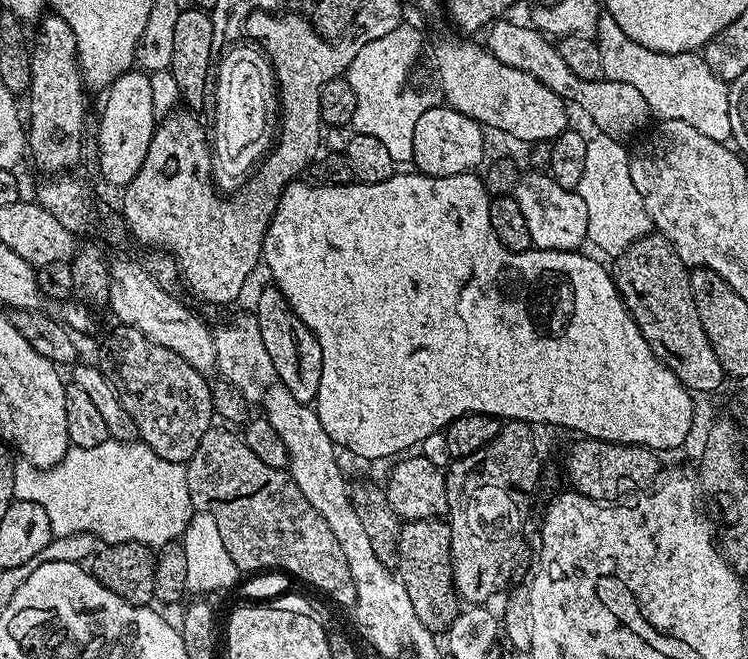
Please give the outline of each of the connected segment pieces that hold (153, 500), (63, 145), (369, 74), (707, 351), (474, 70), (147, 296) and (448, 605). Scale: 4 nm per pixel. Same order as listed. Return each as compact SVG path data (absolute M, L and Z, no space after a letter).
M109 438L102 446L89 448L69 447L68 452L52 468L36 468L30 461L21 459L15 465L15 499L38 502L50 518L53 537L88 532L105 545L138 542L158 550L163 544L179 541L193 514L188 470L166 458L158 458L142 442L125 442Z
M48 14L39 21L36 36L34 32L34 47L31 49L32 53L32 85L26 93L26 100L28 100L28 112L26 108L26 148L42 167L45 168L45 173L48 174L64 174L80 160L80 155L84 152L84 92L86 93L86 85L84 77L80 74L80 61L76 59L76 39L74 38L74 30L70 30L70 26L62 17L55 14Z
M401 22L383 38L374 38L374 42L366 42L366 46L362 46L358 54L354 54L346 73L350 86L354 86L356 99L351 127L356 132L370 134L370 138L378 138L378 142L382 142L382 146L390 150L390 158L394 158L397 166L404 166L404 163L407 165L411 161L414 150L414 126L418 118L422 118L422 114L426 114L426 110L434 104L430 93L419 92L412 85L412 67L420 56L420 32L414 25L408 23Z
M649 234L635 240L625 252L615 257L611 265L612 281L630 316L636 319L642 338L654 350L680 383L693 394L716 392L725 383L726 374L718 362L718 354L702 330L698 310L694 310L694 298L688 281L689 269L680 261L665 236Z
M472 38L460 39L464 40L444 40L436 48L436 72L440 75L440 88L448 99L445 100L447 107L477 120L481 126L497 128L526 142L553 141L569 131L569 105L550 86L542 86L526 70L498 62L483 43L475 44Z
M113 259L110 271L112 277L108 308L117 316L120 324L130 326L134 330L142 330L142 334L158 342L158 346L166 346L166 350L182 354L182 358L186 358L186 362L190 362L194 370L208 374L215 369L213 329L208 329L178 297L171 296L168 293L171 291L158 283L143 263L135 264L132 260Z
M440 518L401 523L395 567L400 581L406 586L406 594L410 594L410 602L414 605L414 614L418 614L418 622L422 622L422 626L426 626L433 634L443 633L462 611L461 601L456 595L456 589L452 587L450 525Z

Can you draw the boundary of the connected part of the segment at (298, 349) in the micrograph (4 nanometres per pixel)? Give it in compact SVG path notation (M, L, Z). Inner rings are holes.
M267 287L261 290L254 309L258 330L262 330L262 343L270 353L270 362L274 362L278 383L290 390L290 394L294 394L300 404L311 405L322 382L322 346L318 346L318 338L314 338L306 322L294 314L290 302L286 302L279 288Z

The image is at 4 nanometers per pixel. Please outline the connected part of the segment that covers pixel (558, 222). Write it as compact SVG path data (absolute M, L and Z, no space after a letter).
M525 171L516 183L514 195L537 249L574 252L581 247L580 243L588 240L586 202L582 202L579 191L558 186L558 182L554 182L547 171Z

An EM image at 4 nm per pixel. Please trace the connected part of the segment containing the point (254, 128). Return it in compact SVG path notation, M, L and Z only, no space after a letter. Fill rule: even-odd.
M245 40L222 54L214 74L214 130L210 138L213 153L213 184L231 194L247 183L249 174L265 157L278 130L279 95L275 72L264 49Z

